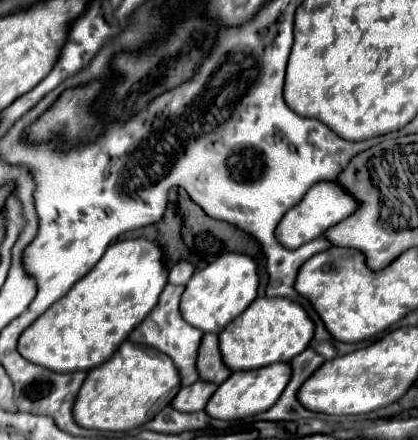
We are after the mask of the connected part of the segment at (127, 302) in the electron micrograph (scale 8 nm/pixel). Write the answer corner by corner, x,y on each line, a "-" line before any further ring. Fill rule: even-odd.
144,238
116,242
64,298
22,332
18,348
26,360
48,366
52,372
88,372
112,358
128,334
156,306
166,284
168,268
154,242

